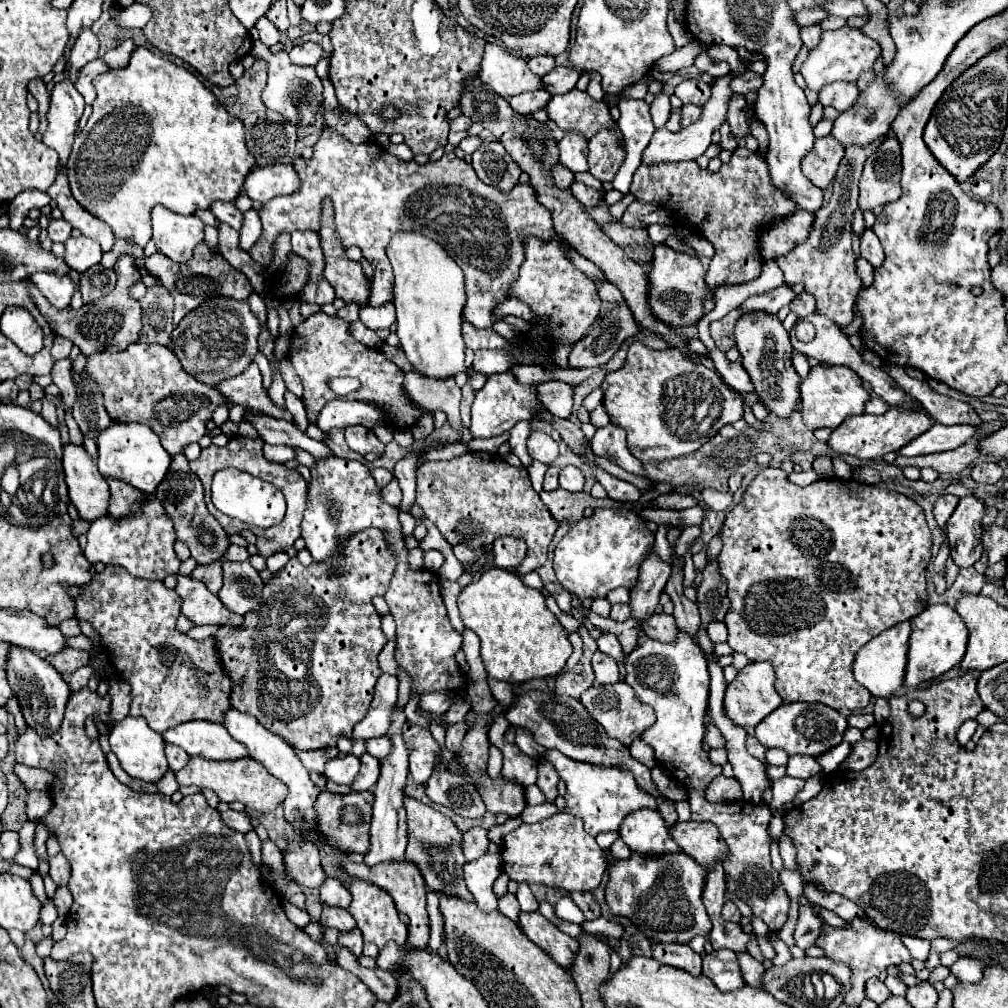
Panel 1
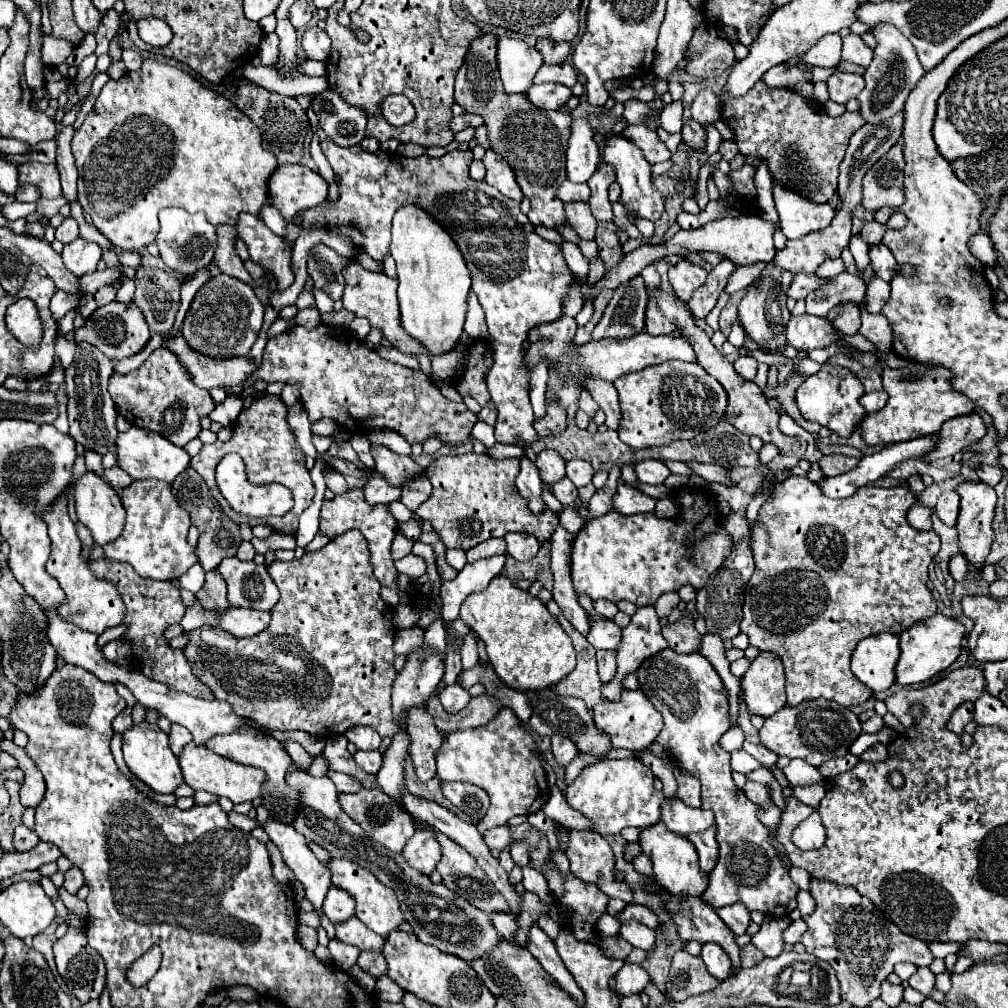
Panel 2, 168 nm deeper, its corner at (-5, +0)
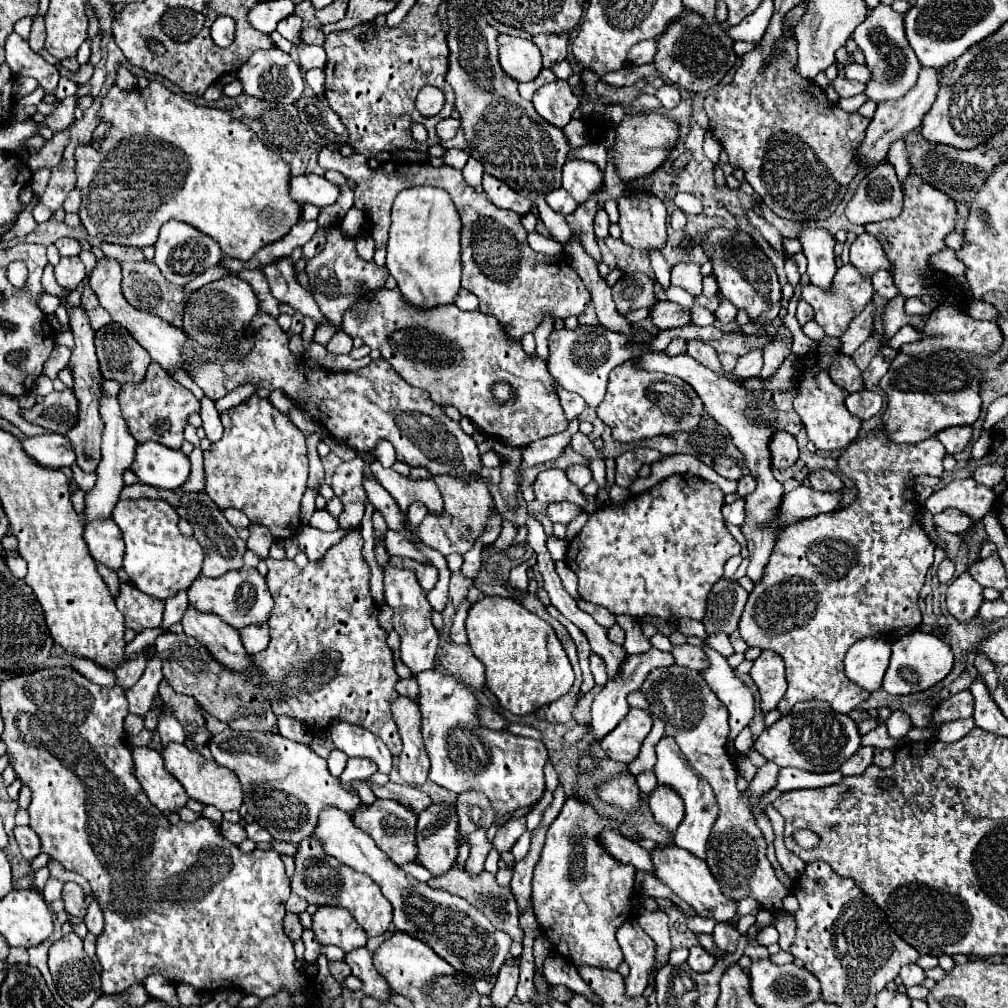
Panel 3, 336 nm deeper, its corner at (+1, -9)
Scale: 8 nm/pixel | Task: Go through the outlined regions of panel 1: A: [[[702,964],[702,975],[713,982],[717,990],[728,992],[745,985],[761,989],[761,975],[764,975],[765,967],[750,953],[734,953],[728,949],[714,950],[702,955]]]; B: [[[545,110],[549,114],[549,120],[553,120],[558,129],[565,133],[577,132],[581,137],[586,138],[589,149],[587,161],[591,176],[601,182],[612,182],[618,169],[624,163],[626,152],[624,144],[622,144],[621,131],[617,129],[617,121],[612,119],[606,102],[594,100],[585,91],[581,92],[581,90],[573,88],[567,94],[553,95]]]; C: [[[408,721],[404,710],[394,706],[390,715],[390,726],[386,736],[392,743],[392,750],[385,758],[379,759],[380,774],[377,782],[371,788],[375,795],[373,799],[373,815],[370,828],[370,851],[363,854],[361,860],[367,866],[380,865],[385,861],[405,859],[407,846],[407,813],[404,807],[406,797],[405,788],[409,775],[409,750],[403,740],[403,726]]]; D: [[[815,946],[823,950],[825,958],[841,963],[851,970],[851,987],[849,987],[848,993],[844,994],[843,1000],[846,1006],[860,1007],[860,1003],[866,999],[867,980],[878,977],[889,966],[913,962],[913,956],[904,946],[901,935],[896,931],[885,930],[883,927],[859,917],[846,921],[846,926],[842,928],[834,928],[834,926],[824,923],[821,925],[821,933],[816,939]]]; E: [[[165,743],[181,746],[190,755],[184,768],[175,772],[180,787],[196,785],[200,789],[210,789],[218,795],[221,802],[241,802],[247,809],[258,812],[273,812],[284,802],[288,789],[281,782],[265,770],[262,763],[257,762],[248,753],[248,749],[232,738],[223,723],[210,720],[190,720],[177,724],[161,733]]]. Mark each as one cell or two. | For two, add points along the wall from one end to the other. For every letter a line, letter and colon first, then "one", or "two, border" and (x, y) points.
A: two, border (736, 953), (741, 977), (747, 984)
B: two, border (616, 129), (603, 128), (588, 141)
C: one
D: one
E: two, border (190, 756), (200, 755), (207, 759), (216, 760), (249, 757)

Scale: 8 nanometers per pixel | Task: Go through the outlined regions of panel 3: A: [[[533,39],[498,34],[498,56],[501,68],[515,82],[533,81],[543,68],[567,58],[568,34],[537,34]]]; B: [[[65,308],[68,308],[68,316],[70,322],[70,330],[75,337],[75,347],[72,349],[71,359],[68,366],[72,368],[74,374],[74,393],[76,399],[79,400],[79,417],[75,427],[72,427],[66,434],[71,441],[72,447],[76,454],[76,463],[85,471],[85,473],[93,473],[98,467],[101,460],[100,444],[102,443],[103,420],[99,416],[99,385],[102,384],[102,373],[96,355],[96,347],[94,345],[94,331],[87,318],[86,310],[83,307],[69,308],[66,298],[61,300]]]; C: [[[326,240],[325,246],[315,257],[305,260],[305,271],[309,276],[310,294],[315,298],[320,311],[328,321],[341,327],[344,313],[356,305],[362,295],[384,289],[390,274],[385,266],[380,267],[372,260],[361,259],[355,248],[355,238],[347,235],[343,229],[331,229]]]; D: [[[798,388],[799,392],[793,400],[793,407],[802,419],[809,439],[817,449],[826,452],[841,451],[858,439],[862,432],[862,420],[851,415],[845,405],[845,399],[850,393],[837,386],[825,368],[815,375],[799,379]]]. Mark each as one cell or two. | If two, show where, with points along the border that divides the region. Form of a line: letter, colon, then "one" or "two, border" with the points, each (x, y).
A: two, border (532, 39), (531, 41), (539, 49), (544, 67)
B: one
C: one
D: one

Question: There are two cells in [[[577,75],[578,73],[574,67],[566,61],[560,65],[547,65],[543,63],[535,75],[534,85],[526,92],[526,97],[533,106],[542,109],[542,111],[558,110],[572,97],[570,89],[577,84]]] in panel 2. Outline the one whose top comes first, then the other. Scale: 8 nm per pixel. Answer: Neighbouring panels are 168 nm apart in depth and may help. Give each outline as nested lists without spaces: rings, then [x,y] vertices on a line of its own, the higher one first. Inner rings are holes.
[[[562,62],[560,65],[542,64],[533,80],[534,85],[544,83],[562,84],[572,89],[577,84],[578,73],[568,62]]]
[[[544,83],[531,86],[526,92],[529,102],[542,111],[558,110],[572,97],[572,91],[562,84]]]

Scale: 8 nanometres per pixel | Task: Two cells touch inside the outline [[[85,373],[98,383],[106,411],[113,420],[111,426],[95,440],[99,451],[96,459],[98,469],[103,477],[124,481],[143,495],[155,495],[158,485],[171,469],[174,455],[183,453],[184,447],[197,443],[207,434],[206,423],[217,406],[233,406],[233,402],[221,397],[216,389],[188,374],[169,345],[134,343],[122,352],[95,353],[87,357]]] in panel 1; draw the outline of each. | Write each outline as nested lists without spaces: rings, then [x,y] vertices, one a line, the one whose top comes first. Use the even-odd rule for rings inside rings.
[[[134,343],[122,352],[95,353],[87,357],[85,373],[98,383],[114,422],[148,426],[172,457],[207,434],[206,423],[217,406],[233,406],[216,389],[188,374],[169,345]]]
[[[112,421],[111,426],[103,430],[95,440],[98,445],[99,456],[97,457],[98,469],[105,478],[116,478],[138,489],[143,495],[155,495],[160,482],[164,481],[168,470],[171,469],[173,457],[164,450],[160,439],[151,428],[140,423],[119,423]]]

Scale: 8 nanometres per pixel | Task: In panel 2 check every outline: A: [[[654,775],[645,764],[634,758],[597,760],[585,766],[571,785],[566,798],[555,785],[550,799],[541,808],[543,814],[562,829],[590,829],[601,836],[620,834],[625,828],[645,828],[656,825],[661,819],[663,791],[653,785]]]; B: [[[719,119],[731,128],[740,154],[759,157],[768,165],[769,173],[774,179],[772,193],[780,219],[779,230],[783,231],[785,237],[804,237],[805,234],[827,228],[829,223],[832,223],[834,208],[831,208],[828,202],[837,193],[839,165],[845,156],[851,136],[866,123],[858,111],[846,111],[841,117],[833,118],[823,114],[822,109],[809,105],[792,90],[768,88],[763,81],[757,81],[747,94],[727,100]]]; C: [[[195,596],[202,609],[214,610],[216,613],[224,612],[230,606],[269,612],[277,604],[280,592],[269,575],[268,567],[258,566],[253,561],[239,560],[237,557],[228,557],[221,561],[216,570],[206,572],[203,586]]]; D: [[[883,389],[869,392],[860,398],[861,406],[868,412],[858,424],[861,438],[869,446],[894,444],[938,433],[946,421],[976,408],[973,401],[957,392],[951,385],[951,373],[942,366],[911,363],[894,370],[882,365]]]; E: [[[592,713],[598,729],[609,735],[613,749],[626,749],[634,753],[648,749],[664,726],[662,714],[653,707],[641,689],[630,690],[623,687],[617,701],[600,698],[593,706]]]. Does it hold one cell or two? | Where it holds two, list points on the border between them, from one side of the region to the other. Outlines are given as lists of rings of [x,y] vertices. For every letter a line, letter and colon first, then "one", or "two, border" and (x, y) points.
A: two, border (566, 798), (566, 803), (589, 821), (590, 828)
B: two, border (774, 180), (782, 181), (790, 188), (813, 201), (827, 202)
C: two, border (217, 569), (217, 572), (225, 582), (226, 600), (230, 605)
D: two, border (882, 390), (887, 395), (884, 406), (880, 410), (868, 413)
E: one

